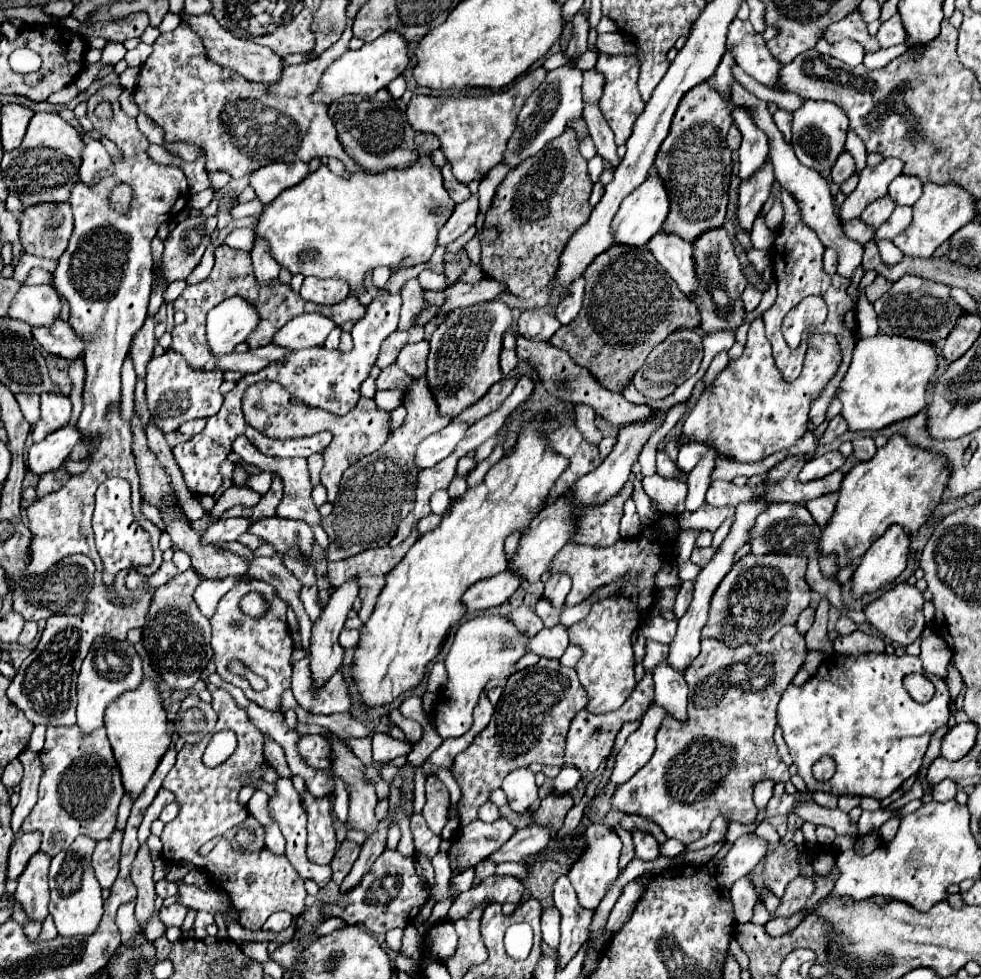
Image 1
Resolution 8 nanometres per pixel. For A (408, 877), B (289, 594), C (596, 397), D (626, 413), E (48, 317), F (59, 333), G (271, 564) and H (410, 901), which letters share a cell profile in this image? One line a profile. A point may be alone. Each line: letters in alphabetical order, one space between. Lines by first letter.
A H
B G
C D
E
F

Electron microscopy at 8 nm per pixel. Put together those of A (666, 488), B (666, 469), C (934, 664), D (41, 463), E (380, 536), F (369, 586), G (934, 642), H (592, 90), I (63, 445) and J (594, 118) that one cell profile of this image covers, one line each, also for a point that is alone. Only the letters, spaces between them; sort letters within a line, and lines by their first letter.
A
B
C G
D I
E
F
H
J

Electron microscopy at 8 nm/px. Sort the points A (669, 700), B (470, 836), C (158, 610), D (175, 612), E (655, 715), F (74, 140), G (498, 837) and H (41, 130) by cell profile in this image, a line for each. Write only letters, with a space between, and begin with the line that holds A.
A
B G
C D
E
F H

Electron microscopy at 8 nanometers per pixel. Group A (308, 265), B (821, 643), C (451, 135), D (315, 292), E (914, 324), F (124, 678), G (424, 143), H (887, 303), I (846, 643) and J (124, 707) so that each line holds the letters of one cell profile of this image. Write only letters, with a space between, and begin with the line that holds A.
A
B
C
D
E H
F
G
I
J

